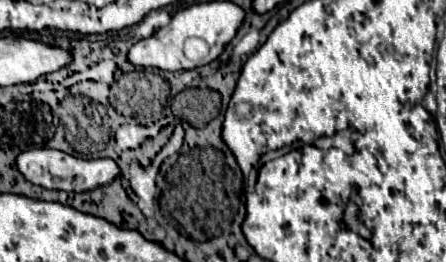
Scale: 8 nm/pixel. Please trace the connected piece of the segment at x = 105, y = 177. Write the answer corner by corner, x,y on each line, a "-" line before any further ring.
52,148
22,152
16,158
16,166
32,184
38,184
48,190
64,190
64,192
88,192
98,186
112,184
120,176
120,166
112,158
76,158

